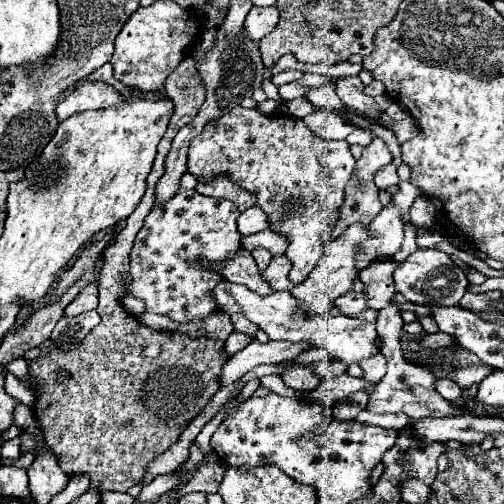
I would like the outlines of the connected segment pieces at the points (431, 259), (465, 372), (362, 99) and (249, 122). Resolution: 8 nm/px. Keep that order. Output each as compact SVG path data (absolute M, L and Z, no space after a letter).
M428 248L428 250L416 250L402 264L398 264L398 270L394 270L394 288L412 304L422 304L430 308L458 306L460 298L468 288L468 280L462 268L456 266L448 254Z
M490 366L457 367L449 370L448 377L464 389L474 383L479 384L492 371Z
M352 76L352 78L338 78L336 80L336 92L340 96L340 100L348 106L352 106L354 110L360 110L360 112L366 112L368 116L376 116L380 118L380 112L374 108L374 98L366 96L362 92L364 84L360 82L358 76Z
M242 106L208 122L204 130L190 142L188 154L188 172L196 176L196 180L206 182L212 176L228 172L232 182L256 194L258 206L268 214L270 228L288 236L290 240L286 256L294 264L290 270L290 282L294 282L294 286L308 278L308 274L314 270L314 266L326 252L322 244L322 234L330 226L334 226L334 222L338 222L338 208L344 202L344 186L354 172L354 164L356 160L350 154L348 142L322 140L316 134L312 134L300 118L288 114L266 116L262 112L246 110Z

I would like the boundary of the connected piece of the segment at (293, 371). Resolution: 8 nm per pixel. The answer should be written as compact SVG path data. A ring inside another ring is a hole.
M294 365L286 369L281 374L281 378L288 387L300 392L314 390L320 383L320 380L311 369L301 365Z

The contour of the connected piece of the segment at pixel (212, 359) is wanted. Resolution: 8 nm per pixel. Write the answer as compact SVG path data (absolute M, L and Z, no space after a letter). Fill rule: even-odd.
M206 30L196 52L182 60L166 78L164 92L172 98L176 110L158 144L158 156L148 176L142 202L136 206L134 214L130 214L126 228L116 236L114 244L104 250L104 264L98 280L100 304L96 308L102 322L74 350L52 350L28 366L32 390L36 394L32 414L44 438L42 448L58 458L66 476L88 474L90 490L126 492L134 486L144 476L144 468L178 442L184 428L220 390L218 374L222 370L222 362L228 358L222 340L206 336L192 338L182 332L148 328L122 306L122 298L126 296L126 290L122 290L122 278L130 274L126 262L132 242L142 228L146 214L150 214L154 206L154 190L164 174L164 160L174 136L196 116L198 104L204 102L204 86L194 64L212 48L210 44L214 38L216 30ZM60 372L68 372L68 378L62 382L58 382Z

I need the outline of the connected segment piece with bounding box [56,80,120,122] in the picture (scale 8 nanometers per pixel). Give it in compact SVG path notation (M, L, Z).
M84 80L74 84L74 90L58 104L56 114L58 114L58 120L62 122L76 112L108 108L108 106L114 106L116 102L120 102L120 92L114 86L102 80Z

